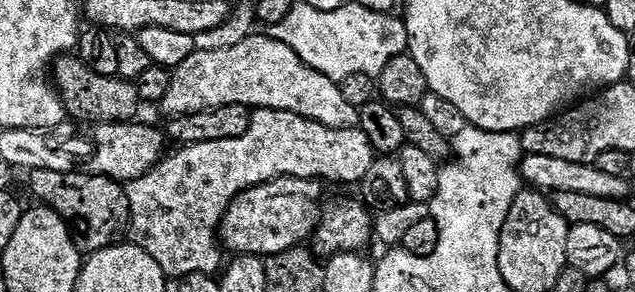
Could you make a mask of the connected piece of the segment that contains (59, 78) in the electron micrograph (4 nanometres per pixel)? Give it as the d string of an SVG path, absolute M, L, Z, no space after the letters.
M78 56L57 58L51 63L50 78L60 95L60 103L64 105L67 117L77 123L132 122L135 114L142 109L135 81L119 76L98 76L98 72L94 72Z

